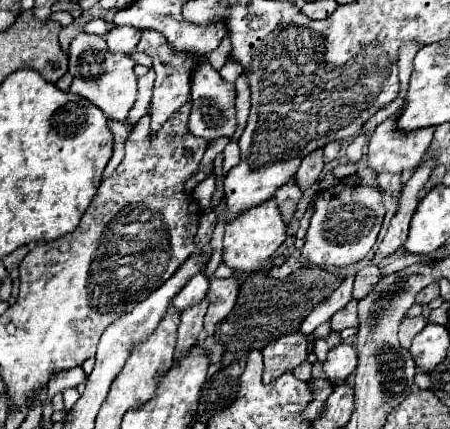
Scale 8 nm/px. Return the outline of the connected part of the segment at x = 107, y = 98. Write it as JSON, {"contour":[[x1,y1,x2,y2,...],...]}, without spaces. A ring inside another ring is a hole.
{"contour":[[84,31,72,39,68,57,70,57,70,73,76,75,70,91,92,101,110,119,124,121,136,101,136,75,134,75,136,61,128,53,126,55,124,53,108,53,104,37,90,35]]}

